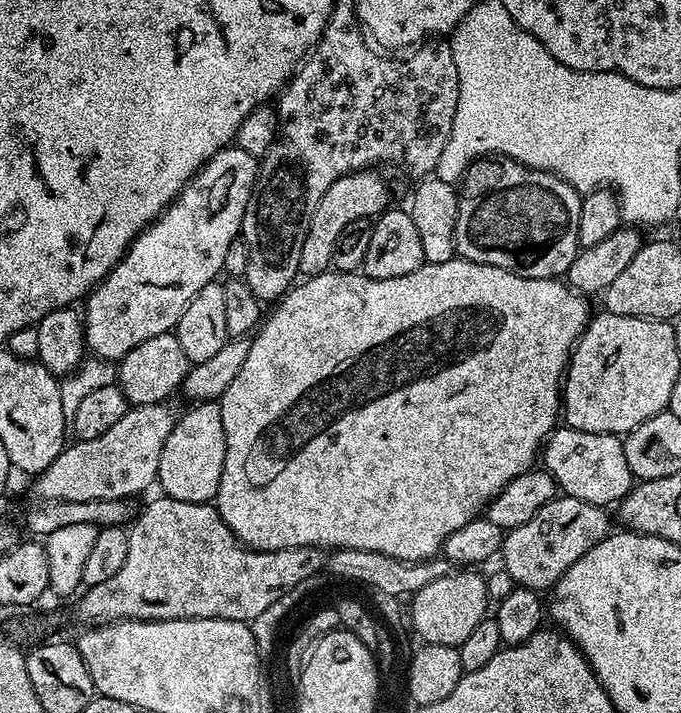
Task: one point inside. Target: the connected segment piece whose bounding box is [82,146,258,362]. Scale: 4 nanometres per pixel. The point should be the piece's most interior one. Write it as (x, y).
(184, 248)

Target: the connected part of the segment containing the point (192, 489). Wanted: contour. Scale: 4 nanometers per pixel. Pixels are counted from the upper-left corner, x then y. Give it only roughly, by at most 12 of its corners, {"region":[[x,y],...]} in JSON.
{"region":[[191,405],[162,446],[163,495],[216,499],[226,458],[222,410]]}

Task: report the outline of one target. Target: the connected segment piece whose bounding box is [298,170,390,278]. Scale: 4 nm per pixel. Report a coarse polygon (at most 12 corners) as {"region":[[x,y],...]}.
{"region":[[376,170],[351,172],[310,218],[301,277],[329,271],[347,224],[389,207]]}

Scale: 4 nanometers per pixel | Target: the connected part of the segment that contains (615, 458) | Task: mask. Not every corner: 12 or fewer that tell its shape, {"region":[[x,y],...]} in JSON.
{"region":[[557,427],[542,468],[563,495],[615,505],[634,487],[623,439]]}

